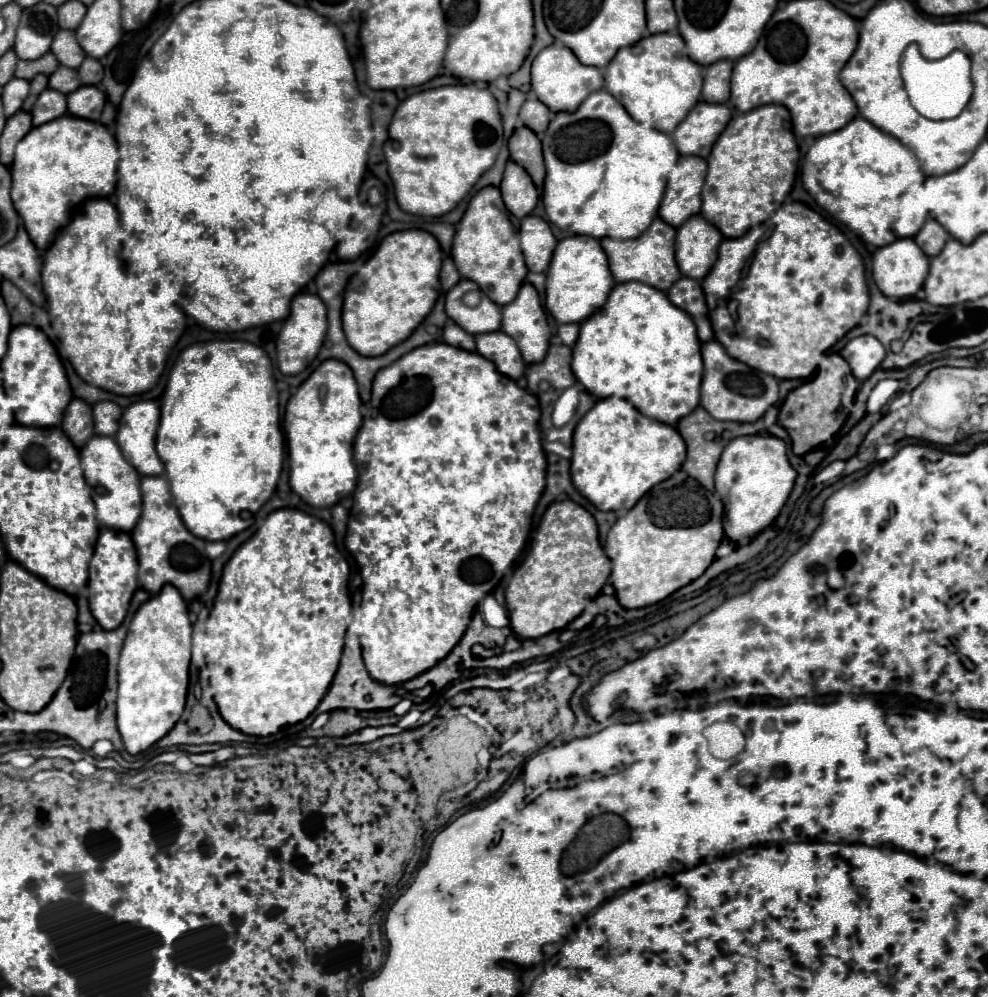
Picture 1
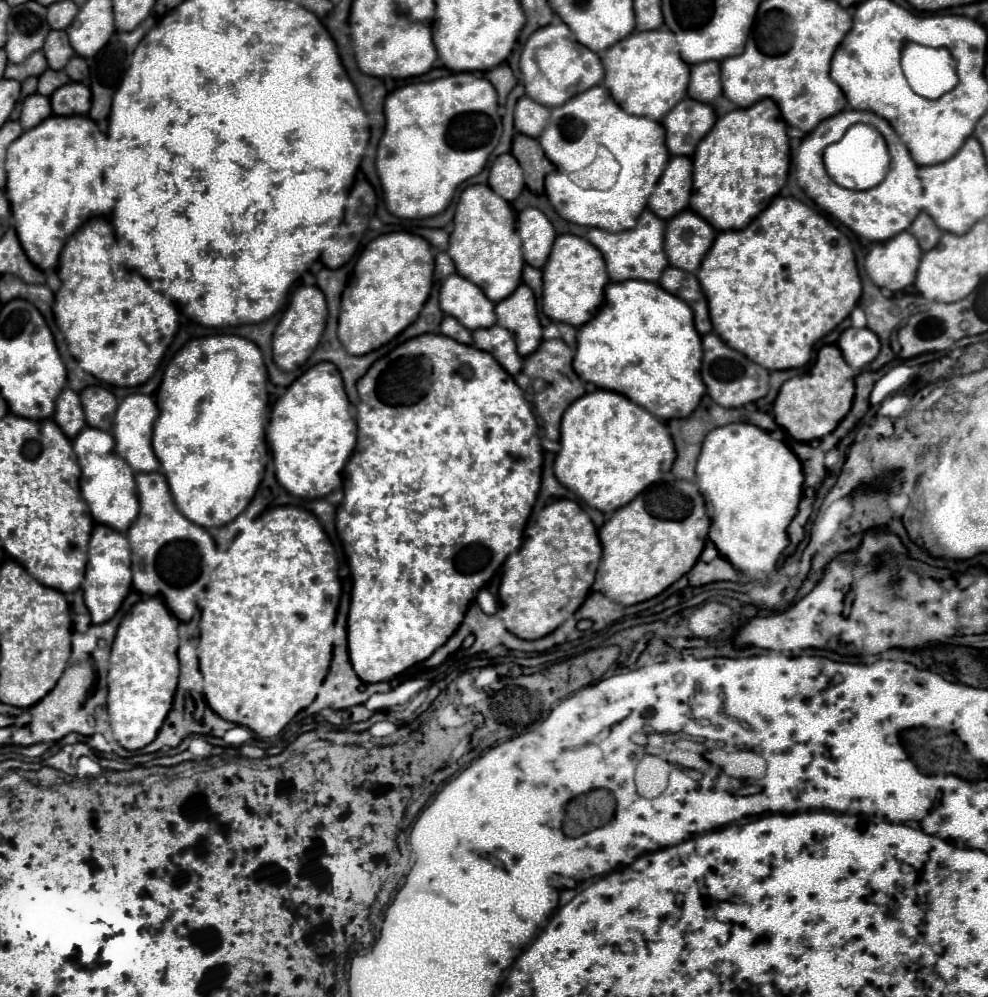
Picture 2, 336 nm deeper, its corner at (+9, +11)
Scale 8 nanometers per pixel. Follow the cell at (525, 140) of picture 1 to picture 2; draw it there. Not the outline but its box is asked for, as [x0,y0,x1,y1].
[512,133,552,195]

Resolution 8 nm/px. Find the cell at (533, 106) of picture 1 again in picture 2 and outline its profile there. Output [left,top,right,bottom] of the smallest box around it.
[514,97,550,139]

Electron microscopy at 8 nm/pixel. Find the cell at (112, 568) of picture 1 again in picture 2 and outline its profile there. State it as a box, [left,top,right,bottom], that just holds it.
[82,525,132,623]

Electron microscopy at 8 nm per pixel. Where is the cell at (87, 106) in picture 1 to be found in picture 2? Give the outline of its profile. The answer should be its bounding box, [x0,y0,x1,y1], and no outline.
[50,83,90,115]

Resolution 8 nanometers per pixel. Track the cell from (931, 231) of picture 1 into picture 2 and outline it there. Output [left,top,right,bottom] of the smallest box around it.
[908,213,942,251]

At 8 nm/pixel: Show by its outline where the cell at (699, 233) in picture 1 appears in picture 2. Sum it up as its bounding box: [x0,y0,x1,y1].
[664,209,716,273]

